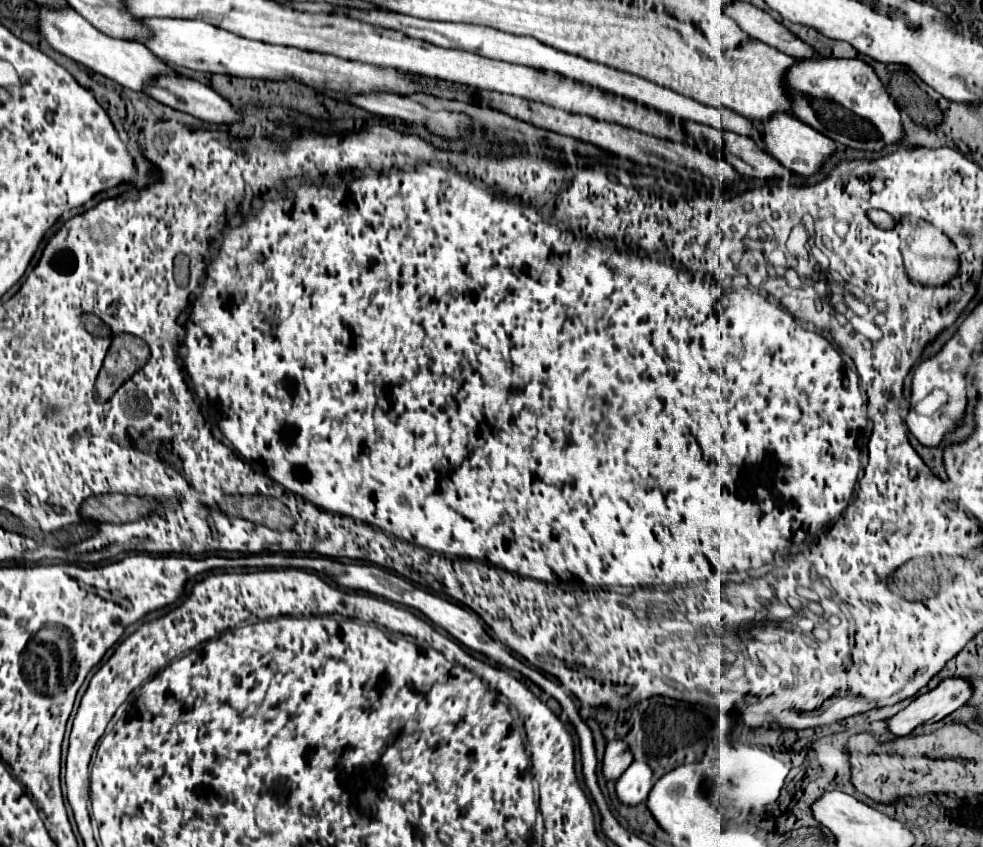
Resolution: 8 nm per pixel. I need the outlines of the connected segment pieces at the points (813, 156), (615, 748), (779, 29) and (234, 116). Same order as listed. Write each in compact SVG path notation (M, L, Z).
M789 114L771 116L767 122L763 122L763 128L765 128L765 134L763 134L763 138L757 140L763 146L763 150L767 150L771 156L775 156L791 172L807 176L807 178L813 176L837 152L837 146L833 140L829 140L827 136L819 134L809 124L803 124L799 118L789 116Z
M613 740L607 744L601 772L603 772L607 782L617 780L629 768L631 762L633 762L633 756L631 756L627 744L623 740Z
M733 2L727 6L725 14L733 18L749 36L793 56L793 58L817 58L819 52L797 38L791 30L787 30L781 22L771 18L767 12L755 8L747 2Z
M163 76L153 80L145 94L149 94L151 98L155 98L157 102L171 106L173 110L181 110L185 114L191 114L207 124L237 124L239 122L239 110L235 106L231 106L225 98L221 98L211 86L201 84L199 80L191 80L191 78L181 78L181 76Z

